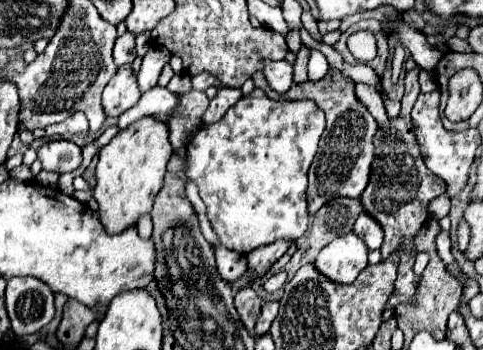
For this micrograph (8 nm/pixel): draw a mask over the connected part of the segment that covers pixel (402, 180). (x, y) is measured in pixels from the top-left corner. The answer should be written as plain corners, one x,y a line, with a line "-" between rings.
419,67
409,71
405,77
405,95
401,99
399,117
379,125
379,131
375,135
375,159
371,163
371,179
369,179
367,189
359,197
363,211
375,217
375,221
383,227
385,239
381,245
381,261
385,261
393,251
399,251
395,289
385,309
395,309
401,303
415,301
415,293
417,293
421,277
413,273
413,263
415,263
413,241
415,241
415,235
419,233
419,227
423,227
423,223
429,221
429,211
427,211
429,201
443,195
447,189
447,183
443,183
443,179
439,179
437,175
431,175
421,155
417,153
417,141
413,135
413,125
411,125
411,109
417,101
417,95
421,93
417,75
419,75

